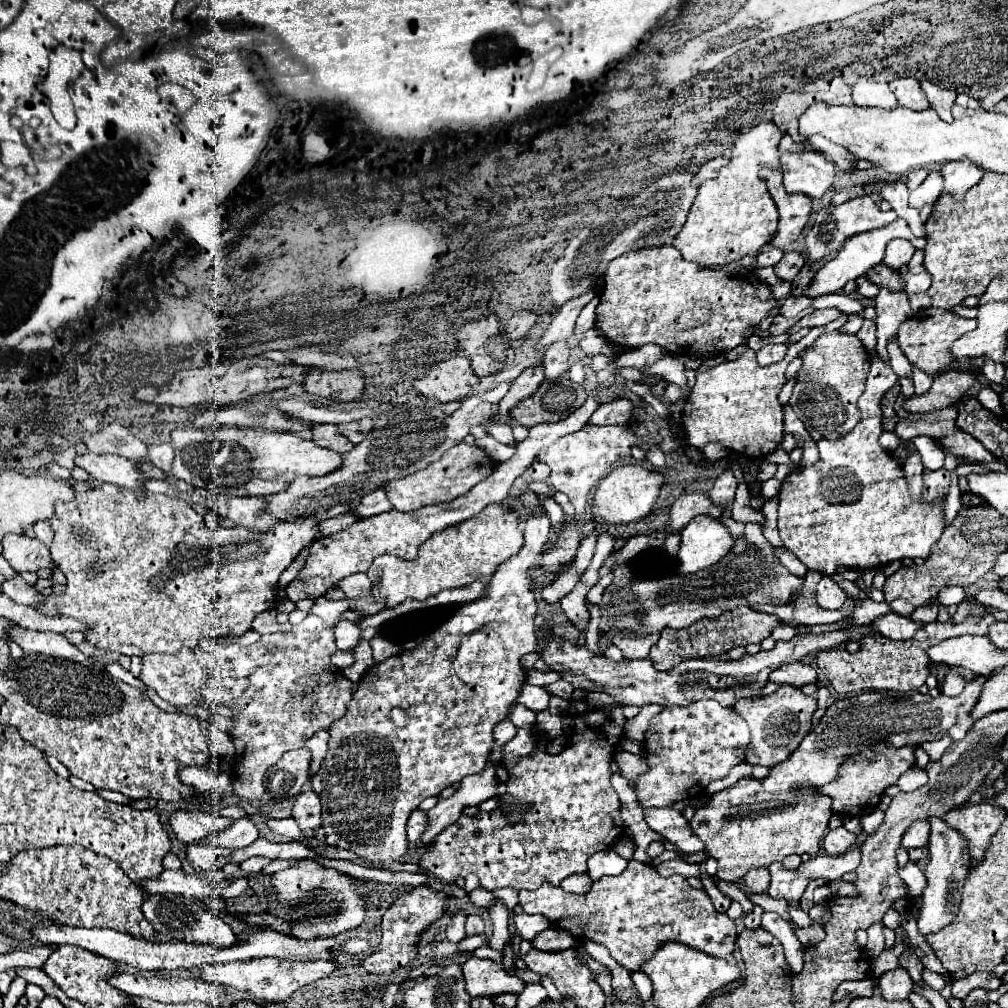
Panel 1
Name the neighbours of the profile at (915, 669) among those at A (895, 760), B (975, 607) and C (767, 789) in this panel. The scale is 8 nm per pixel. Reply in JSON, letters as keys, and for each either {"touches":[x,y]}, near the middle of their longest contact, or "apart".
{"A":"apart","B":{"touches":[968,617]},"C":{"touches":[884,690]}}

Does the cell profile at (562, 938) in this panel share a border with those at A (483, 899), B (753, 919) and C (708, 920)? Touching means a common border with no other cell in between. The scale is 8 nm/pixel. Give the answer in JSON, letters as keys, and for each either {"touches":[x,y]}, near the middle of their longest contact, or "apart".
{"A":"apart","B":"apart","C":{"touches":[565,931]}}

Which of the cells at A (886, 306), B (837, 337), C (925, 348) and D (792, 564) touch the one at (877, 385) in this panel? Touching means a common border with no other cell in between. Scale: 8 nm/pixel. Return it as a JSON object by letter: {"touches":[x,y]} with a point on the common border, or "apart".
{"A":{"touches":[881,357]},"B":{"touches":[857,408]},"C":"apart","D":{"touches":[797,558]}}

